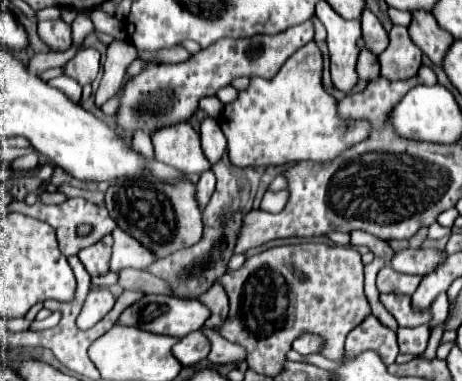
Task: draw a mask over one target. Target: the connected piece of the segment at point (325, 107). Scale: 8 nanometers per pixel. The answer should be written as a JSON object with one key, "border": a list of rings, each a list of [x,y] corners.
{"border":[[[315,41],[299,47],[279,69],[273,79],[251,77],[249,87],[239,91],[239,97],[225,105],[223,115],[219,115],[221,131],[227,137],[227,151],[229,159],[237,167],[259,167],[259,165],[285,165],[285,163],[299,163],[299,161],[313,161],[313,163],[327,163],[333,161],[337,155],[347,151],[351,145],[365,141],[371,135],[369,121],[345,123],[337,111],[337,99],[329,95],[321,85],[323,73],[323,57]]]}

